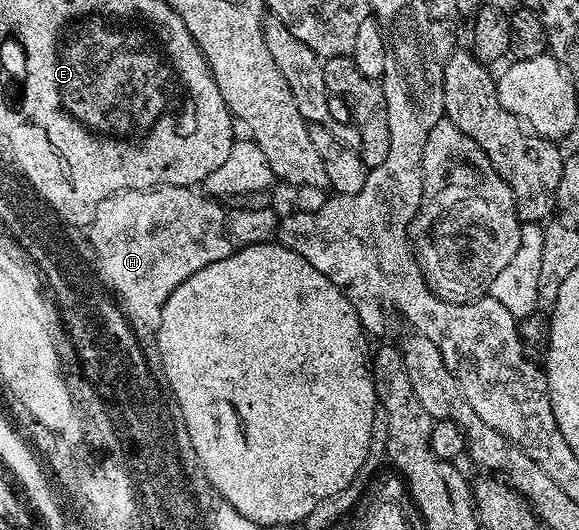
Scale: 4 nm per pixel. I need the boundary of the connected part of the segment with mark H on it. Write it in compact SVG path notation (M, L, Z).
M185 185L123 189L104 199L98 209L102 228L95 240L101 271L117 289L118 302L139 339L157 334L164 303L184 279L232 251L226 232L227 210L198 192Z

